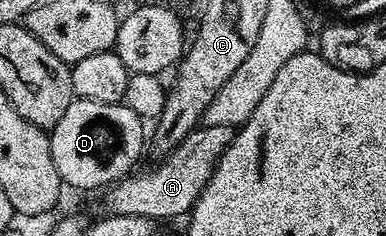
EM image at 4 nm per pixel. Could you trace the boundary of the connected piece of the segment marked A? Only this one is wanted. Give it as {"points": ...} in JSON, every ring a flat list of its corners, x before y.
{"points":[[220,123,202,124,199,131,189,133,173,150,164,154,154,169,145,169,142,173,134,171,108,186,103,193,105,205,109,208,106,210,114,217,135,215,150,219,181,216,184,218,197,201,197,169,202,169,202,174,205,175,212,173,223,151,232,143,234,132,233,127]]}

